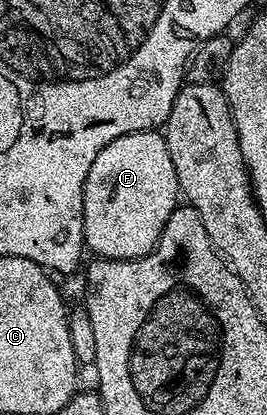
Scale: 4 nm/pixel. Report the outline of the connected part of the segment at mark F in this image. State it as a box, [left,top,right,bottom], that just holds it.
[84,130,180,259]

